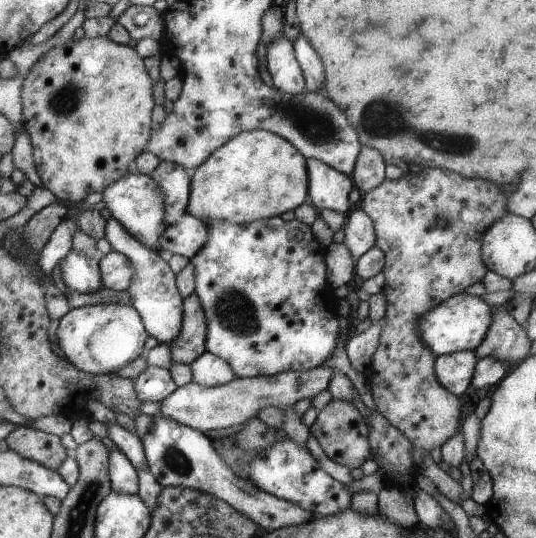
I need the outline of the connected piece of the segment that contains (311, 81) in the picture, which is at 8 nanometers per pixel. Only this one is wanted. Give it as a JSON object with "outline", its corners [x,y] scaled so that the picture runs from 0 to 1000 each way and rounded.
{"outline":[[[562,65],[547,82],[549,100],[567,143],[567,165],[575,171],[590,171],[603,158],[603,121],[580,84]]]}

